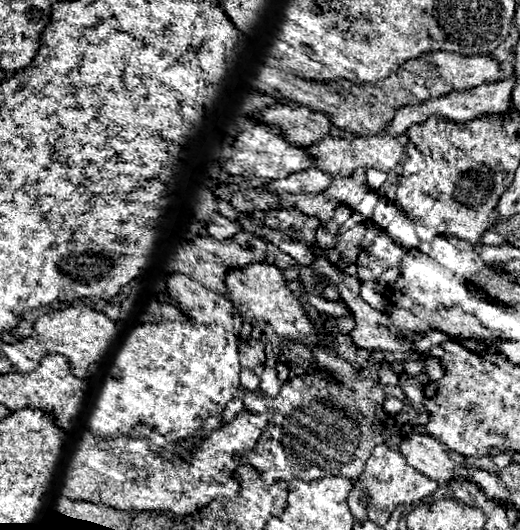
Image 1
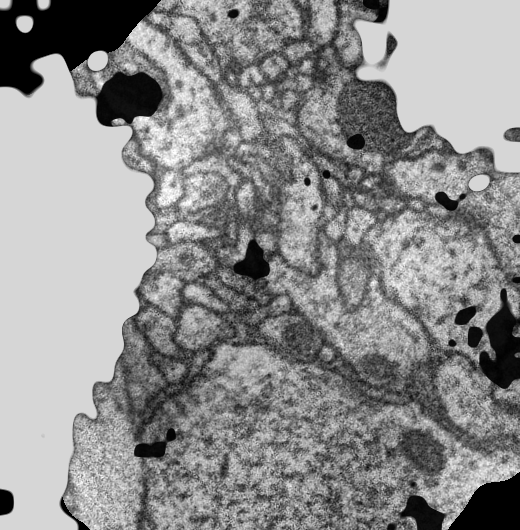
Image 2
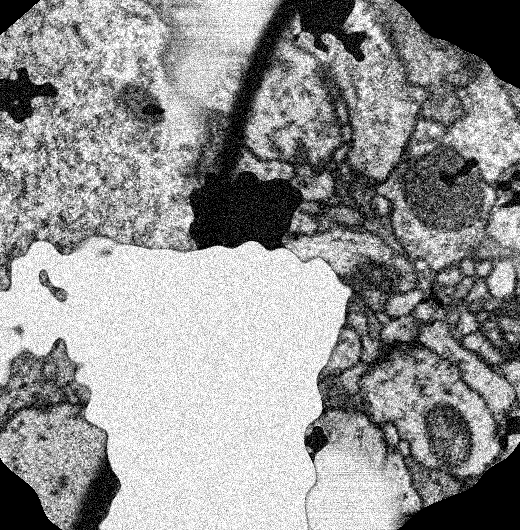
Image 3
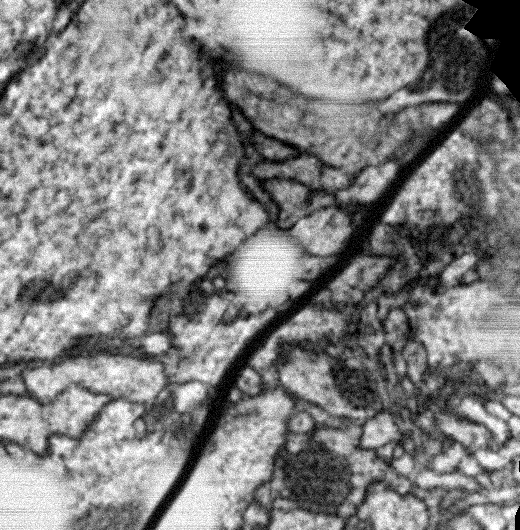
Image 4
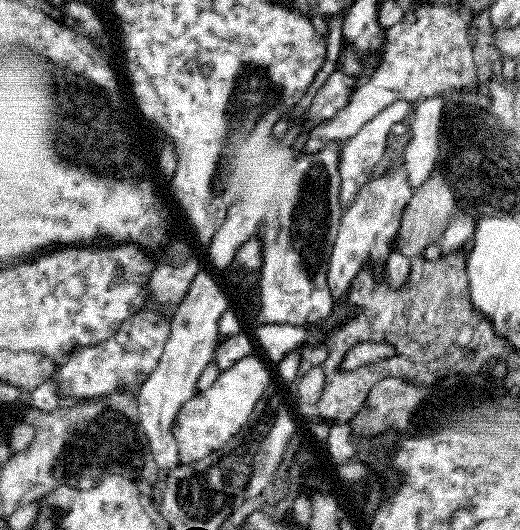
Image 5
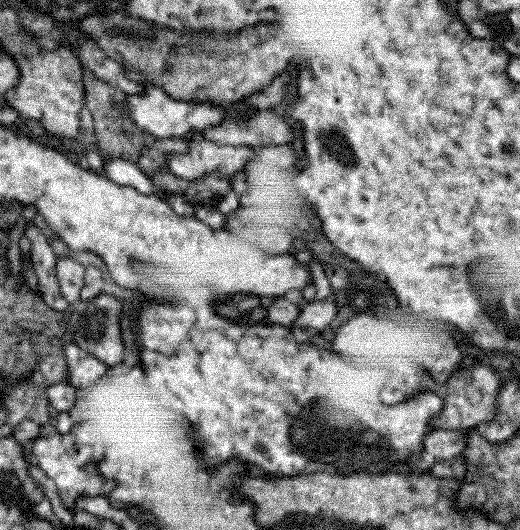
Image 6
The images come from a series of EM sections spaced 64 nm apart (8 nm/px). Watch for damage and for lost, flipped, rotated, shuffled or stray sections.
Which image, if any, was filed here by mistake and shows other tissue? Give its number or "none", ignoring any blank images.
5

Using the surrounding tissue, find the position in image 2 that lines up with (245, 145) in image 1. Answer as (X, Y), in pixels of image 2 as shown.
(200, 337)

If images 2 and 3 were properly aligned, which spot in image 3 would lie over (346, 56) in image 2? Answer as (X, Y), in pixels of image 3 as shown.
(498, 230)

